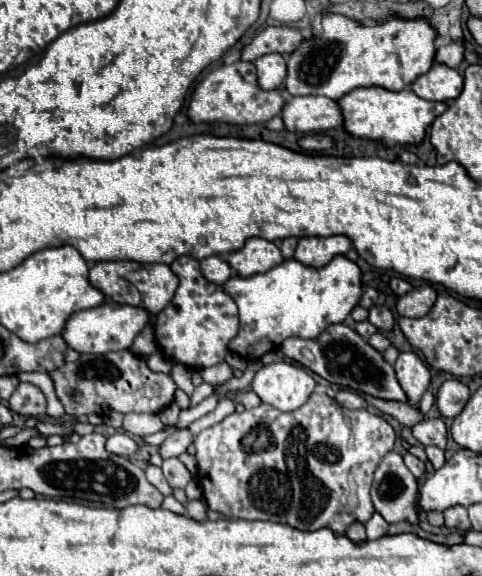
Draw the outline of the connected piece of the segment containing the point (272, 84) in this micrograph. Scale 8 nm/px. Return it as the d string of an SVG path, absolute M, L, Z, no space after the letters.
M271 53L271 55L263 55L255 61L257 67L257 81L261 85L261 89L265 91L273 91L277 89L283 81L285 81L285 59L279 53Z

